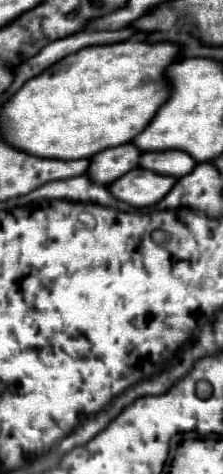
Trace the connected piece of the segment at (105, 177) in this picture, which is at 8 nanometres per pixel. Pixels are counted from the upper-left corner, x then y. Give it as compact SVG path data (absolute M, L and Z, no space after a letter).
M130 143L120 147L110 147L90 157L86 175L90 177L90 181L96 181L98 185L110 185L130 169L136 169L138 157L140 153Z

